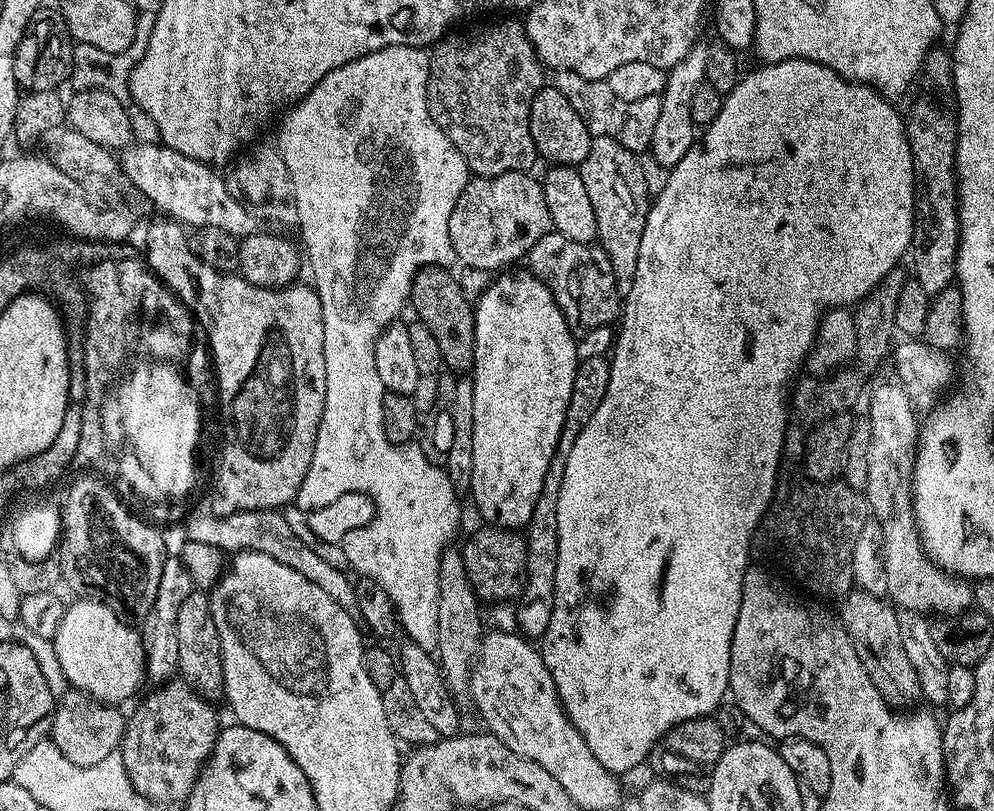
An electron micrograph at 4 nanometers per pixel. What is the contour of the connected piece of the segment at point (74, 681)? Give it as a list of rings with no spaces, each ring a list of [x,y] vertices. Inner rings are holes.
[[[80,598],[77,601],[77,604],[69,603],[65,607],[64,618],[56,631],[55,645],[62,673],[66,674],[68,684],[75,691],[85,693],[104,704],[123,705],[123,700],[130,699],[139,690],[140,683],[146,680],[143,635],[121,620],[108,604],[91,598]]]

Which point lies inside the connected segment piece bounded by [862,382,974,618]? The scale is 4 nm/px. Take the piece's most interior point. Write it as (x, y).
(914, 580)

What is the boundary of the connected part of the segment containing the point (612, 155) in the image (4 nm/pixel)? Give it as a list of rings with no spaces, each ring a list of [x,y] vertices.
[[[597,136],[590,146],[590,154],[578,166],[582,174],[582,183],[586,185],[586,194],[590,194],[590,202],[594,206],[594,218],[598,218],[596,240],[598,246],[610,258],[610,270],[614,270],[614,282],[622,294],[630,290],[634,282],[634,274],[638,270],[638,249],[642,247],[642,230],[646,230],[646,218],[650,207],[648,196],[648,176],[640,165],[641,157],[637,153],[626,150],[622,142],[614,142],[614,138]]]

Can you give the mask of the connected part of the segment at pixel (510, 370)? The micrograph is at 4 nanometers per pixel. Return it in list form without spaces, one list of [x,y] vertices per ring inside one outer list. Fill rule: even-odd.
[[[516,270],[497,275],[474,300],[476,345],[470,369],[474,390],[474,474],[470,495],[489,525],[520,530],[530,522],[530,514],[534,514],[534,502],[538,502],[542,478],[546,478],[550,458],[554,458],[556,453],[566,406],[574,390],[578,361],[577,337],[550,290],[527,270],[512,271]]]

